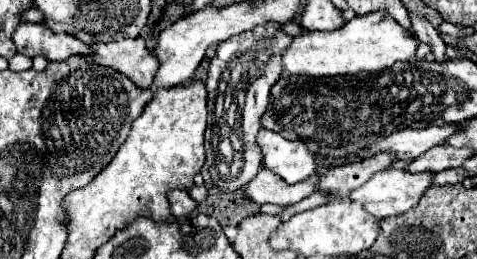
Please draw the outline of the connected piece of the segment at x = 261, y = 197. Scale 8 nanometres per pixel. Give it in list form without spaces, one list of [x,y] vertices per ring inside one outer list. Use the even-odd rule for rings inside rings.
[[[261,166],[257,176],[253,180],[249,180],[241,190],[255,204],[287,206],[287,204],[295,204],[295,202],[307,198],[315,190],[313,186],[317,186],[317,174],[315,174],[315,178],[307,178],[301,184],[289,186],[289,184],[281,182],[281,178],[277,178],[273,174],[273,170]]]

